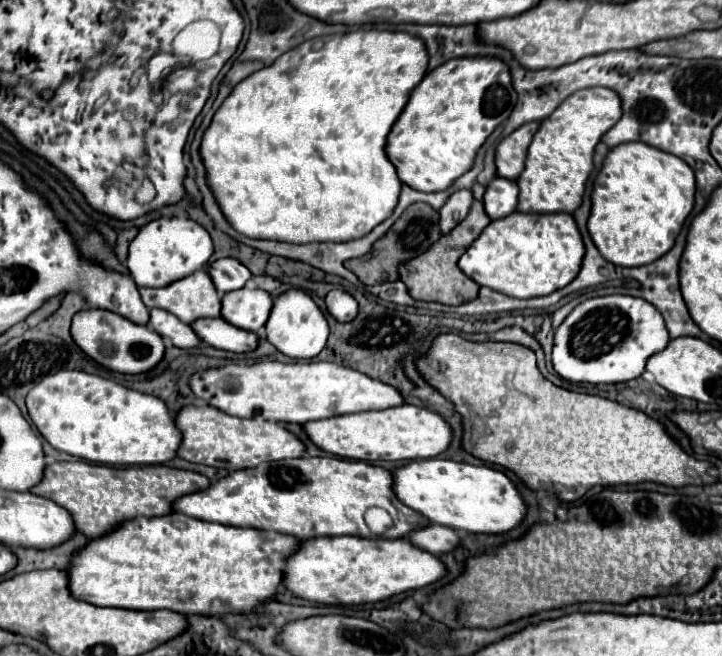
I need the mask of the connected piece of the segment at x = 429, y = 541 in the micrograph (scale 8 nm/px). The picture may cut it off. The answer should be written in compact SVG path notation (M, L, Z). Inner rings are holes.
M429 524L425 528L411 530L407 540L411 544L415 544L417 548L423 548L425 552L431 552L431 554L437 556L437 554L443 554L443 552L451 552L459 544L459 534L453 528Z

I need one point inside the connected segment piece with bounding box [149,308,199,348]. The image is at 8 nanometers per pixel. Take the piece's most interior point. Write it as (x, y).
(164, 323)

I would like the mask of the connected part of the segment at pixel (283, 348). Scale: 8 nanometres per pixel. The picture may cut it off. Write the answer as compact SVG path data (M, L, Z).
M291 288L273 300L273 310L265 324L265 336L285 356L297 358L297 360L315 358L325 346L327 334L329 334L327 320L307 292L299 288Z

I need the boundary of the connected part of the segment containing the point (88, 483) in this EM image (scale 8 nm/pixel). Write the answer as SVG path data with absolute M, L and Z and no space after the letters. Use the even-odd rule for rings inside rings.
M83 460L55 462L45 466L43 480L29 492L49 498L71 512L75 530L87 538L97 538L127 518L135 516L165 516L171 512L173 500L179 496L205 490L209 480L197 472L177 470L169 466L127 466L113 468L103 464L89 464Z

